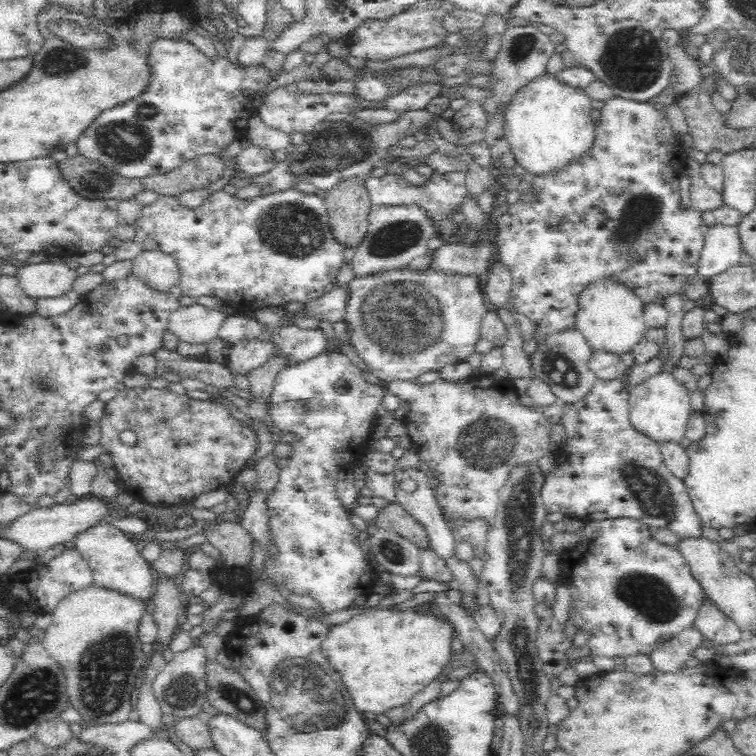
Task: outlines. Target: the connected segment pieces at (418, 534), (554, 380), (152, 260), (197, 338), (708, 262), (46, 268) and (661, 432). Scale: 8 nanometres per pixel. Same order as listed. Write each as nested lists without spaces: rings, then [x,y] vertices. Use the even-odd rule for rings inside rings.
[[[398,503],[388,504],[379,510],[376,526],[398,533],[402,538],[413,542],[418,548],[432,551],[428,529]]]
[[[575,326],[548,333],[541,343],[537,343],[535,352],[529,357],[532,377],[542,380],[557,397],[558,402],[578,402],[588,395],[598,380],[588,365],[592,351],[584,335]]]
[[[144,251],[133,258],[132,274],[159,291],[177,284],[177,264],[172,256],[158,251]]]
[[[198,303],[181,306],[170,314],[167,330],[182,342],[205,344],[218,336],[220,327],[228,316],[222,310],[213,310]]]
[[[714,224],[708,226],[697,264],[697,272],[707,279],[740,265],[743,246],[737,226]]]
[[[46,261],[18,267],[15,277],[29,297],[58,298],[73,289],[78,274],[75,265]]]
[[[659,373],[631,387],[629,392],[629,420],[638,435],[652,440],[658,446],[666,444],[681,445],[685,440],[688,420],[693,410],[689,391],[670,373]]]

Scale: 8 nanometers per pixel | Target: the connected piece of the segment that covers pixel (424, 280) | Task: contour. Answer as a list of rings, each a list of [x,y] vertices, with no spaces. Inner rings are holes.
[[[402,268],[396,270],[384,270],[376,274],[358,278],[357,276],[348,282],[350,287],[350,300],[348,300],[348,308],[342,321],[348,328],[350,336],[350,344],[354,346],[354,350],[358,356],[362,358],[370,372],[380,379],[383,384],[388,384],[393,381],[414,381],[422,374],[432,372],[432,370],[441,370],[449,365],[462,363],[472,352],[474,352],[476,341],[481,337],[481,324],[486,316],[488,307],[484,304],[483,282],[480,282],[478,276],[462,275],[462,273],[449,273],[440,271],[440,269],[423,268],[422,270]]]

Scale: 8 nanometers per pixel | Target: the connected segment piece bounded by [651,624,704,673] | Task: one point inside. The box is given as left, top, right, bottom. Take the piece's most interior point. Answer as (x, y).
(673, 651)

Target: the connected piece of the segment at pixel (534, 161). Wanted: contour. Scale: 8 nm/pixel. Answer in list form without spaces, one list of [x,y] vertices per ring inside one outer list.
[[[548,72],[522,85],[505,110],[503,124],[505,138],[518,164],[540,176],[582,156],[595,137],[595,124],[590,119],[592,101],[583,88],[566,84]]]

